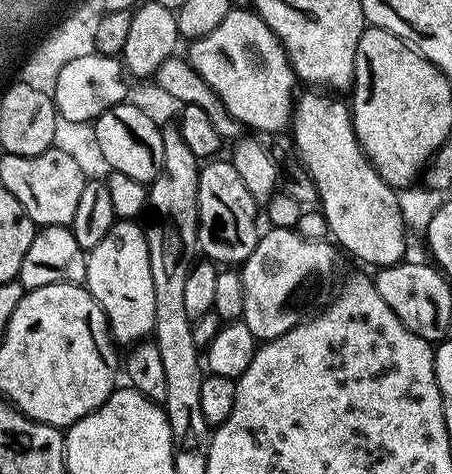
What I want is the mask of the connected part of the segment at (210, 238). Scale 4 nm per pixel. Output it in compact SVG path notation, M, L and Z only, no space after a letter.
M212 159L201 168L198 179L198 231L199 252L207 260L224 267L239 266L260 242L261 230L256 229L258 203L246 191L246 183L234 171L231 160Z

